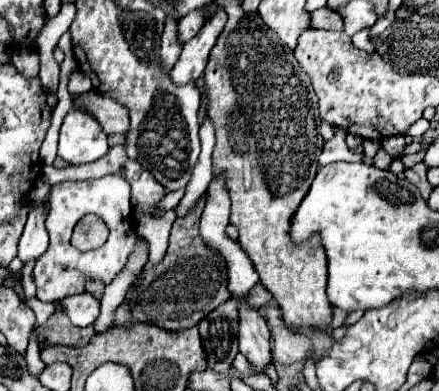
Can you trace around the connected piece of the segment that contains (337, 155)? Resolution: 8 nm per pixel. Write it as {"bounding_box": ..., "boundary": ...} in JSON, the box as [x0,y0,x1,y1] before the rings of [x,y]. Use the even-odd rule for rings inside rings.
{"bounding_box":[319,127,361,165],"boundary":[[[335,127],[335,135],[333,139],[325,141],[323,145],[323,153],[319,155],[319,165],[329,165],[335,161],[361,161],[361,155],[355,155],[349,151],[349,147],[345,145],[345,129]]]}

